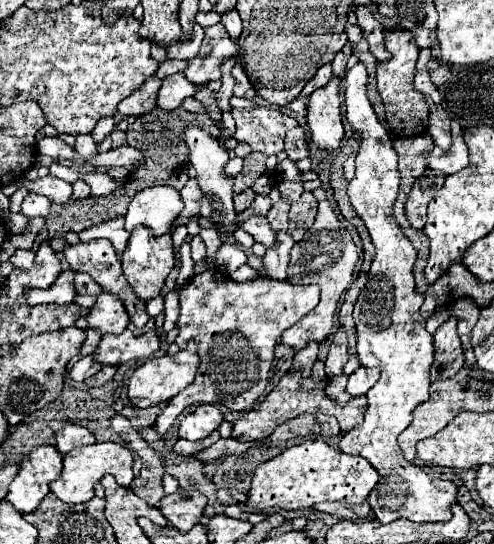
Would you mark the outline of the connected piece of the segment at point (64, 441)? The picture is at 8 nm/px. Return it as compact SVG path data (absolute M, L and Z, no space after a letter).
M65 425L57 437L55 437L55 447L61 455L67 455L73 447L83 447L83 445L91 445L95 441L95 437L85 429L85 427L79 427L79 425Z

